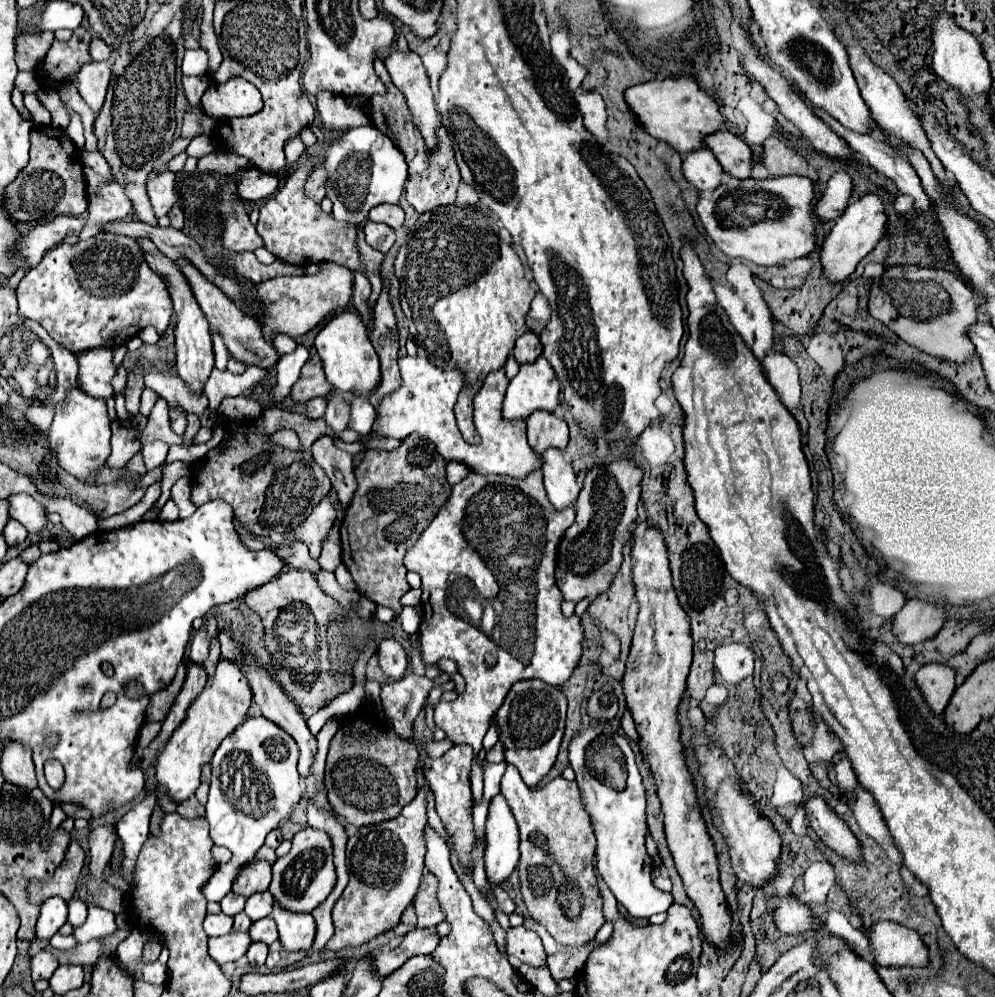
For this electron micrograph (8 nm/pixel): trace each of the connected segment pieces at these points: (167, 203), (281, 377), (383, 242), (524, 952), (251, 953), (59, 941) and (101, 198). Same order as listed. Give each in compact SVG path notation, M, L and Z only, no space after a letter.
M164 172L164 174L158 174L158 176L150 178L148 184L146 184L146 192L148 192L148 198L150 198L150 204L152 204L152 210L154 210L156 218L166 216L168 210L178 200L178 194L174 190L174 174Z
M300 344L296 348L296 352L280 358L280 362L276 366L276 384L270 392L270 400L274 400L274 404L282 404L286 400L286 396L290 394L290 388L292 388L294 380L298 378L302 366L306 364L306 360L308 360L306 344Z
M368 220L368 222L364 224L364 232L366 232L366 242L368 242L372 248L384 252L384 254L392 248L392 244L394 244L394 240L396 240L394 230L392 230L390 226L378 224L378 222L372 222L372 220Z
M510 926L506 930L506 954L516 956L530 966L546 966L546 952L542 948L542 940L534 930L528 930L526 926Z
M252 942L250 948L248 948L248 952L246 952L246 956L248 956L248 960L250 960L250 964L252 964L254 968L264 966L266 954L268 954L268 946L262 944L262 942Z
M59 932L52 936L52 940L50 940L50 946L52 948L60 948L60 950L70 950L70 948L74 948L76 946L76 938L74 936L62 936Z
M110 182L100 186L94 196L90 198L90 206L98 206L98 210L88 208L88 226L82 228L80 236L68 236L66 244L76 244L78 240L86 240L100 232L100 226L104 222L116 222L116 220L128 220L132 218L132 206L130 200L124 196L124 190L118 182Z

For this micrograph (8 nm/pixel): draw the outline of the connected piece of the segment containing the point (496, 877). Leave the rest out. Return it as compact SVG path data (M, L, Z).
M496 796L490 802L488 822L486 822L486 876L494 886L510 878L518 866L518 826L506 804L504 796Z

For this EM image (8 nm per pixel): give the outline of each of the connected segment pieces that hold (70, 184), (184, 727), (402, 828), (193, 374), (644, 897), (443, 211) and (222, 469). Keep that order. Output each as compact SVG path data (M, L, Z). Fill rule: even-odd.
M36 126L32 130L30 162L6 190L6 206L14 220L30 222L54 216L80 216L88 208L86 178L82 172L82 156L64 130L54 126Z
M220 658L214 676L208 680L206 688L198 694L194 704L190 704L184 722L180 724L180 728L174 730L156 762L158 784L170 788L168 792L176 802L184 802L194 794L200 784L200 768L212 760L220 742L246 720L250 704L252 690L248 686L246 676L234 662Z
M420 782L418 794L416 798L402 808L400 816L396 816L390 822L380 822L380 824L372 824L372 826L362 826L356 830L354 836L348 838L348 846L346 846L346 866L348 866L348 874L350 874L350 882L346 886L346 890L342 892L340 900L336 902L334 910L332 910L332 920L334 920L334 936L328 940L326 948L332 952L338 952L346 946L362 946L368 940L394 930L394 926L400 922L402 912L414 902L414 896L418 892L420 886L420 878L424 872L424 854L426 854L426 846L424 846L424 826L426 826L426 792L428 786L424 782Z
M138 240L138 246L144 252L144 260L148 262L148 266L158 272L158 276L166 282L166 288L172 296L172 306L174 306L174 314L176 314L176 368L178 368L178 376L186 382L186 386L194 392L194 394L202 394L204 392L204 382L208 380L212 368L214 368L214 350L212 350L212 338L208 332L208 322L204 312L200 310L190 286L186 284L184 276L180 274L178 266L166 258L150 240Z
M590 722L588 728L582 728L578 736L570 742L568 748L568 760L570 766L576 772L576 782L582 792L582 802L586 806L586 812L590 814L592 828L598 840L596 846L596 856L598 856L598 870L616 896L618 904L622 904L630 916L634 918L650 918L652 914L666 912L672 906L672 894L666 894L652 884L652 866L650 866L650 856L646 852L646 834L648 834L648 824L646 824L646 798L644 798L644 784L640 778L640 772L634 762L632 748L626 738L620 738L620 734L614 734L610 724L606 722ZM604 752L622 752L624 762L626 762L626 788L624 790L614 790L610 784L606 784L598 772L594 762L602 762Z
M452 204L418 216L416 228L408 234L406 244L400 248L394 268L400 280L402 312L408 320L414 342L418 342L416 346L424 350L426 358L434 366L442 370L458 370L464 374L464 388L458 396L454 412L464 440L478 442L480 436L472 426L472 400L482 386L482 380L490 372L504 368L518 332L524 330L524 318L536 294L524 278L524 266L512 246L502 240L498 222L490 218L486 210Z
M266 408L258 420L222 422L226 430L222 444L208 452L208 462L202 460L200 468L192 474L192 504L202 506L220 498L234 508L236 520L256 536L268 536L272 530L282 534L292 532L312 508L330 494L330 480L310 454L310 446L320 436L330 436L330 426L324 420L306 420L306 416L282 408ZM282 428L292 428L298 434L304 446L302 452L272 446L264 440L266 434Z

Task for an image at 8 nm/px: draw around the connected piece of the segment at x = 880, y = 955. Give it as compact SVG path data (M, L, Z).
M876 922L870 932L870 952L882 966L926 966L928 950L918 932L896 922Z

